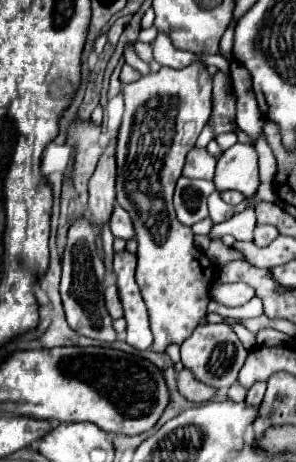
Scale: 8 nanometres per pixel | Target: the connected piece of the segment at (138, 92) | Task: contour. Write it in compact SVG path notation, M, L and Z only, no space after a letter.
M195 60L183 70L167 70L167 66L163 66L159 72L147 74L123 88L125 114L117 142L117 204L129 212L135 226L135 238L139 244L135 276L149 310L151 332L155 338L151 348L157 352L163 352L169 344L181 344L187 340L201 318L207 316L207 306L211 302L207 292L217 268L211 262L207 262L205 268L201 266L201 252L193 244L193 232L189 226L181 226L181 222L177 222L173 208L173 188L181 176L185 156L195 146L197 136L211 116L211 86L213 78L207 72L207 66L201 60Z

